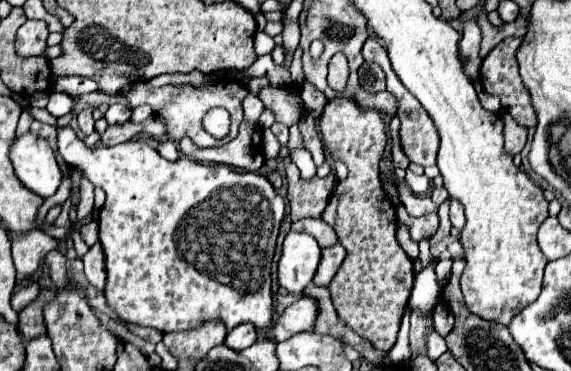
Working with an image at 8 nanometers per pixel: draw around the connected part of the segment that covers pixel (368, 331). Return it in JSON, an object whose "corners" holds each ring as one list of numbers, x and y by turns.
{"corners":[[347,97,329,101,319,125,329,155,335,161,343,161,349,169,347,179,339,181,321,215,335,229,339,243,347,251,343,267,329,285,329,293,339,319,357,335,369,339,375,349,387,353,397,341,415,271,413,261,395,239,395,207,379,189,379,159,387,143,383,119,377,111,363,111,353,103]]}

